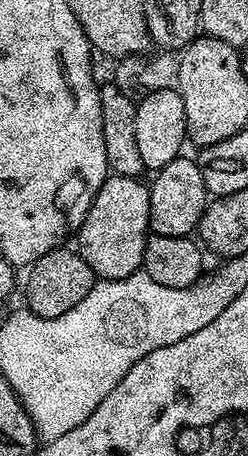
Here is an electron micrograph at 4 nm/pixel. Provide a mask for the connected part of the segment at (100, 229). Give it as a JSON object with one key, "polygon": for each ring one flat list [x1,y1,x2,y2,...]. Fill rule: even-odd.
{"polygon":[[112,174,94,196,78,231,78,253,90,264,97,279,109,282,137,273,144,264,144,249,150,237,150,192,140,178]]}

